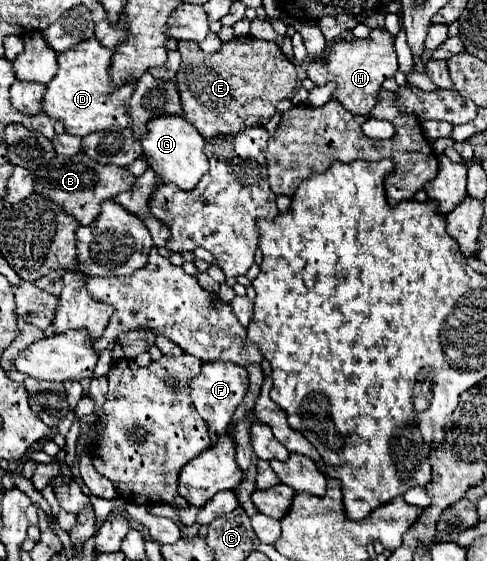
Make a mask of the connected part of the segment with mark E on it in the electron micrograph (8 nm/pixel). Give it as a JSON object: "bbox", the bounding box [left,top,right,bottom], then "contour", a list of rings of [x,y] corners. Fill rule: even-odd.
{"bbox":[177,36,295,140],"contour":[[[239,36],[221,44],[217,52],[205,54],[197,42],[180,40],[177,50],[181,52],[177,90],[183,118],[193,124],[205,140],[211,140],[215,134],[263,126],[275,114],[277,104],[289,98],[291,92],[295,94],[295,66],[281,56],[281,48],[275,42]]]}

